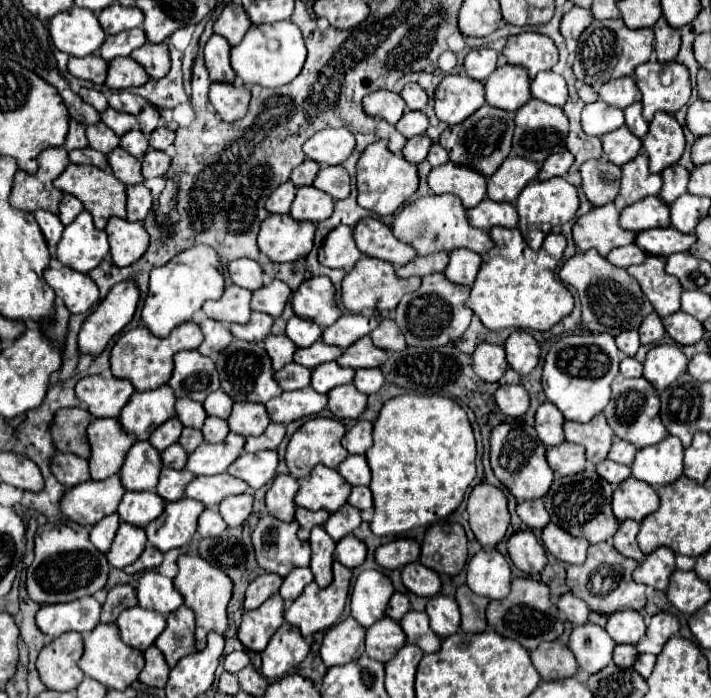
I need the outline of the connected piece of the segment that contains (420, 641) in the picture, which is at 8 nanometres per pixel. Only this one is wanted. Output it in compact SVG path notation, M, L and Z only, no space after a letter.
M410 610L402 620L400 620L400 626L408 638L410 644L416 644L418 648L422 648L426 654L430 652L436 652L442 644L440 636L436 636L432 632L432 628L428 626L428 616L426 612L416 612L416 610Z

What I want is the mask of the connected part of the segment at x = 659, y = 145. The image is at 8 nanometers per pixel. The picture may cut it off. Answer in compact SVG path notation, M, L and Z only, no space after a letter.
M656 112L650 122L650 130L642 140L644 152L650 158L650 170L662 172L676 164L684 152L684 132L672 114Z

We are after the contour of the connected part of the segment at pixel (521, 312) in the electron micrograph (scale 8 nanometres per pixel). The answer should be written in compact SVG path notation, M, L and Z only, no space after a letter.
M494 226L490 230L494 248L482 254L482 268L472 286L466 306L478 314L488 330L500 328L532 328L550 330L574 308L570 290L558 278L558 264L566 250L566 238L550 232L540 250L532 250L518 228Z

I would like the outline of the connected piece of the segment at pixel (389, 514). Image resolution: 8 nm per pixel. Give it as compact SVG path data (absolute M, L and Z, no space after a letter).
M408 393L388 400L374 422L374 446L366 454L372 470L370 490L374 494L374 520L370 528L376 536L402 534L412 528L430 526L452 514L464 500L466 488L476 476L476 440L468 414L452 398L436 394Z

